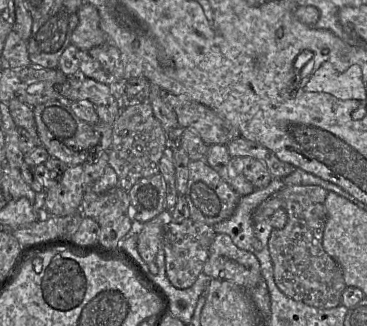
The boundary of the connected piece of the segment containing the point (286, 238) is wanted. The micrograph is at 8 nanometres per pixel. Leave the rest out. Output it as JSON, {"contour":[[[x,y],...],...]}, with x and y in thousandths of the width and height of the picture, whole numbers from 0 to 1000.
{"contour":[[[777,567],[747,601],[768,613],[785,672],[774,699],[738,709],[730,739],[757,887],[801,920],[886,948],[926,936],[943,883],[926,813],[886,773],[877,752],[891,592],[864,567]]]}

